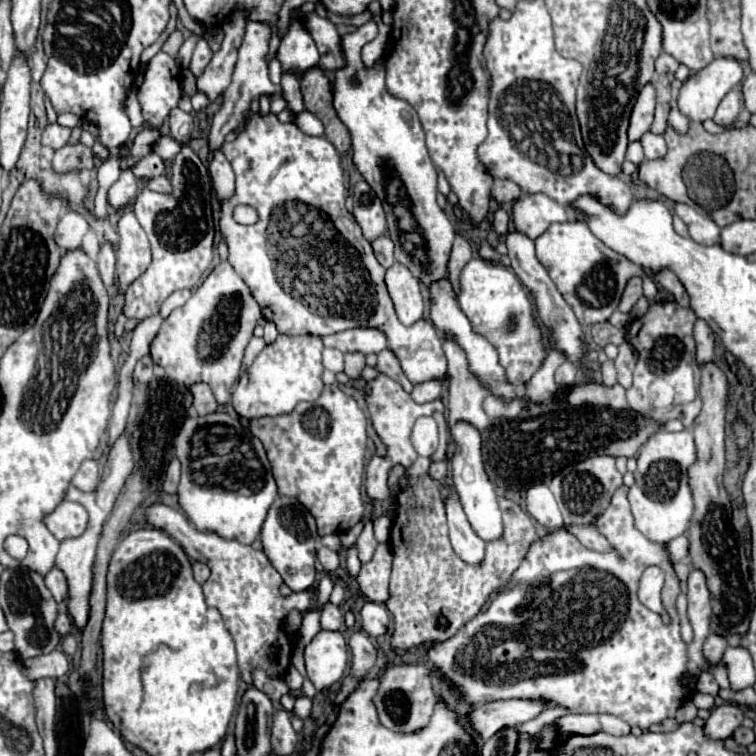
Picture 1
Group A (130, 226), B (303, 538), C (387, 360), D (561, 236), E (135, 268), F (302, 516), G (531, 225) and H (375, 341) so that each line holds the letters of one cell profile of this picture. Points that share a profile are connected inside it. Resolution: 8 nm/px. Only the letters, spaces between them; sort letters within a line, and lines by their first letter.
A E
B F
C
D
G
H

